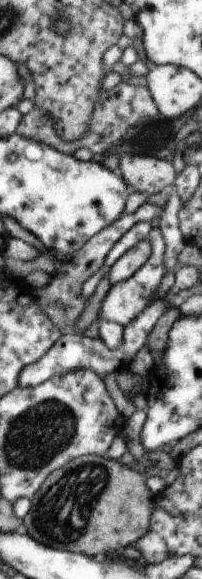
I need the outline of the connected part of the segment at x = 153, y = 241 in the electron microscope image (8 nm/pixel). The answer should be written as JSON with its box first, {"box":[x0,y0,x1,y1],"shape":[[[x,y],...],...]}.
{"box":[98,227,164,328],"shape":[[[153,227],[149,231],[147,242],[151,246],[149,258],[129,278],[125,278],[125,280],[121,280],[117,284],[110,285],[105,298],[99,304],[98,316],[101,319],[120,324],[125,328],[131,320],[138,319],[138,316],[149,306],[149,300],[153,300],[153,294],[155,294],[155,290],[157,290],[157,286],[159,286],[159,282],[161,282],[164,274],[164,242],[159,228]]]}

